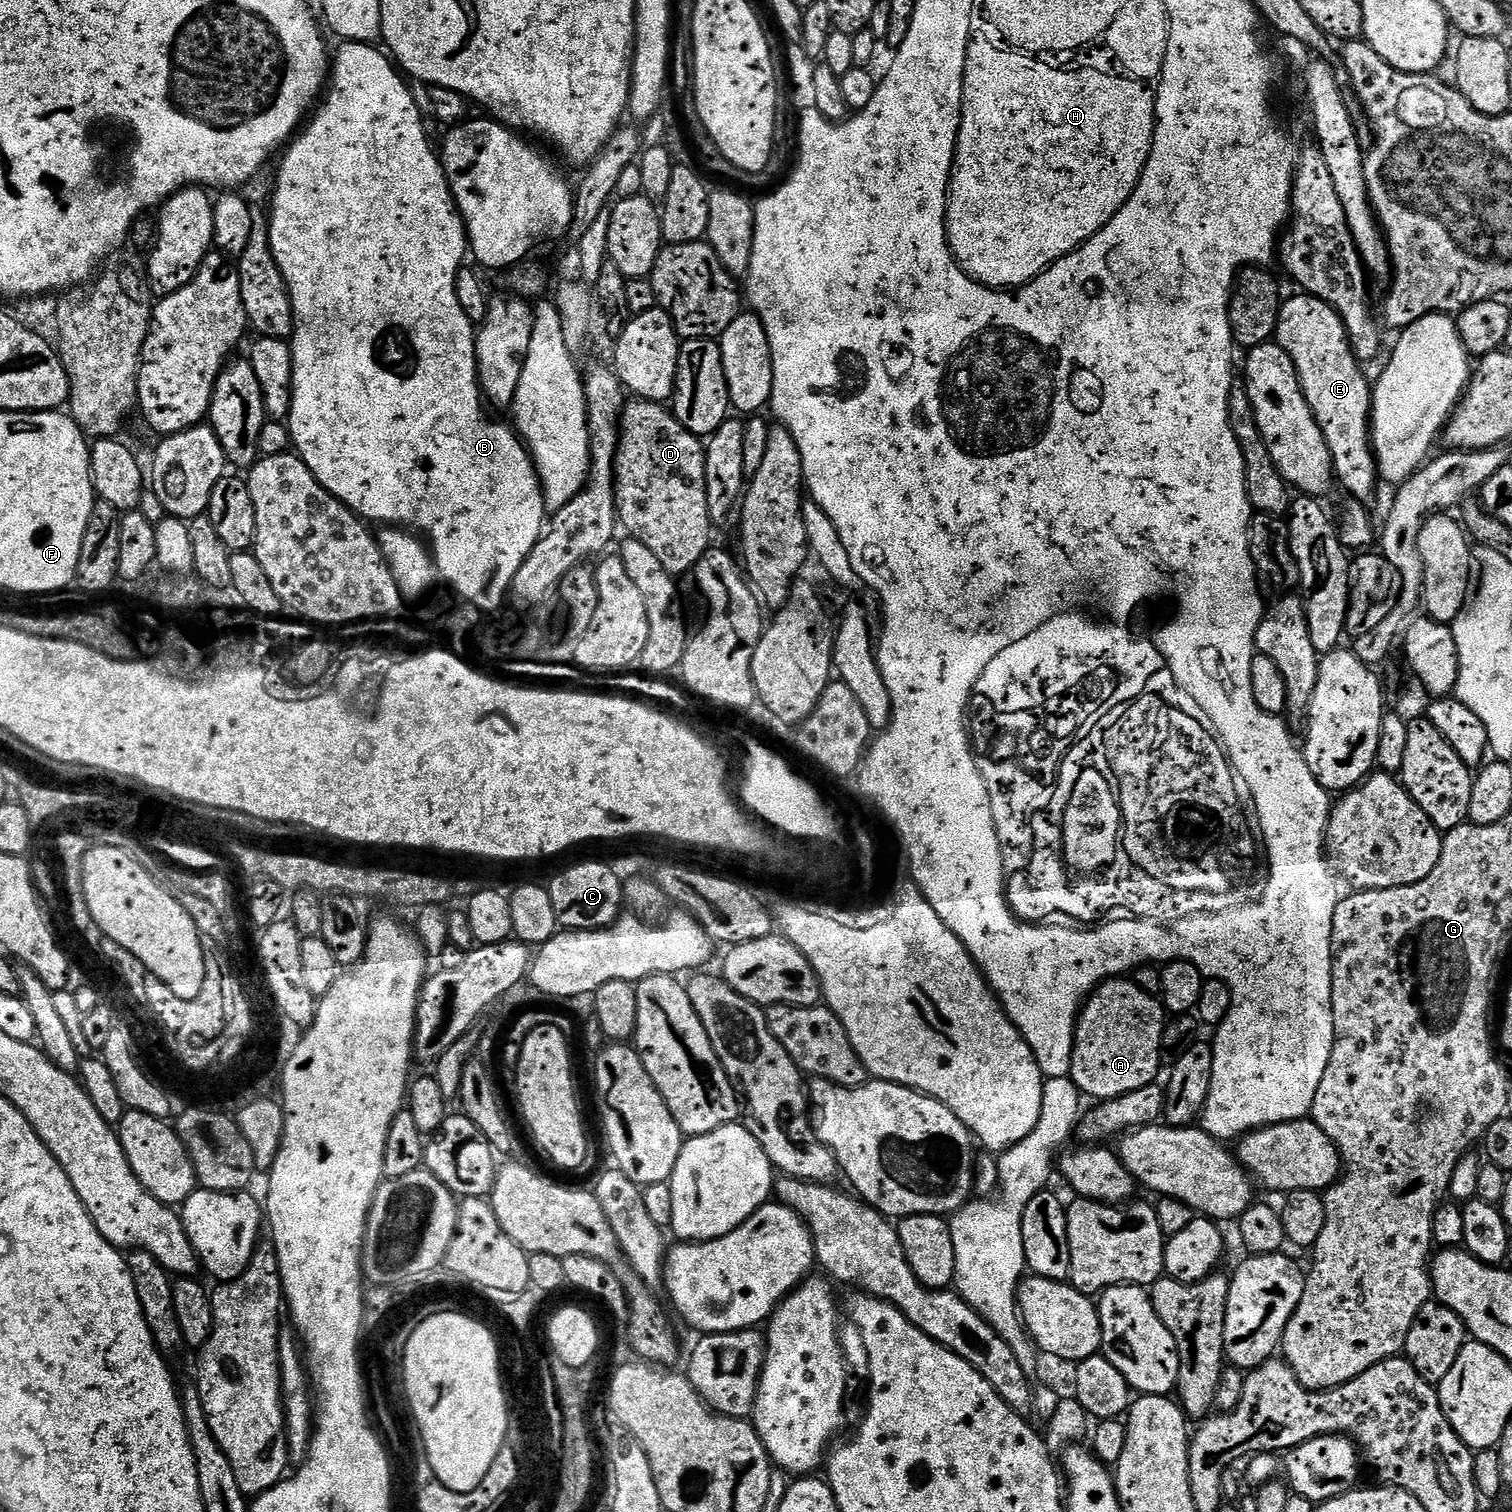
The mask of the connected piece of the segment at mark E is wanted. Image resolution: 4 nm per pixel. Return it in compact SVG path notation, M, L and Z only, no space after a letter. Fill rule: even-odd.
M1296 294L1283 301L1280 306L1280 317L1276 327L1275 343L1294 362L1296 373L1302 386L1302 394L1326 438L1326 446L1332 455L1332 468L1334 480L1337 485L1342 484L1351 499L1357 500L1362 505L1372 506L1376 500L1376 487L1382 484L1380 467L1376 461L1376 449L1373 447L1372 429L1372 390L1373 385L1368 384L1364 377L1361 361L1356 358L1356 351L1348 341L1348 331L1342 318L1326 302L1316 296Z

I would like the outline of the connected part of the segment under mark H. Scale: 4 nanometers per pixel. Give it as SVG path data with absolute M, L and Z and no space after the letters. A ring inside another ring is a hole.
M973 35L966 50L960 133L948 189L948 244L960 269L979 284L1015 290L1040 276L1048 260L1056 260L1084 236L1093 237L1100 224L1109 224L1126 206L1152 152L1158 96L1145 81L1124 74L1044 80L1044 64L1032 64L993 40Z

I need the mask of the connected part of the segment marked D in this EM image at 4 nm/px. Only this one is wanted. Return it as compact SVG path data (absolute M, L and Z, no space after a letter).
M632 398L625 403L624 411L620 418L620 449L616 452L616 515L625 533L631 539L643 542L658 557L658 562L662 562L662 566L672 577L680 578L680 576L687 577L702 558L702 554L706 554L708 549L713 547L712 529L714 529L714 523L710 516L710 509L707 506L707 454L705 441L690 430L686 430L686 426L678 423L675 415L669 409L667 412L664 408L667 407L655 400Z

